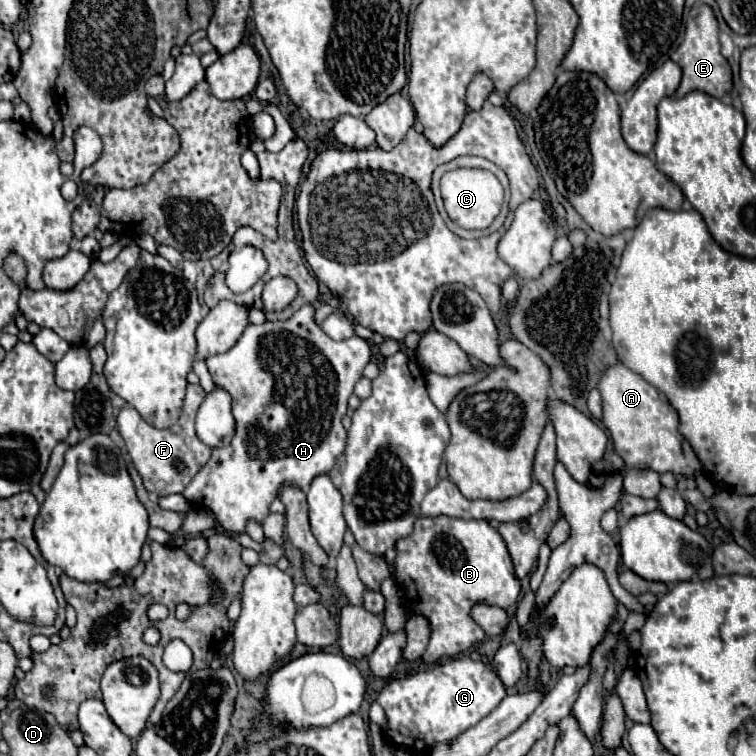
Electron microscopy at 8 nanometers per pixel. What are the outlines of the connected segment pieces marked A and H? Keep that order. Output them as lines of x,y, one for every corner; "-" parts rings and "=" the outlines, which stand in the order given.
621,362
609,366
597,384
603,402
603,424
611,432
615,452
623,458
627,468
639,470
653,470
653,472
673,472
685,476
703,474
697,456
693,454
689,442
685,442
683,450
683,436
679,434
677,426
677,412
667,402
667,398
645,382
637,372
629,370
=
301,306
287,320
265,322
261,326
249,324
231,350
207,360
207,368
215,386
223,388
233,398
235,436
229,446
213,448
209,462
187,484
183,496
195,506
209,508
217,522
227,530
243,532
245,520
255,518
257,522
263,522
263,518
269,514
271,500
277,498
277,492
283,484
295,484
307,490
313,478
329,474
335,466
335,460
345,450
347,432
341,426
341,418
345,416
349,394
353,392
355,380
361,378
369,360
371,348
367,340
359,336
339,342
331,340
315,324
313,306

